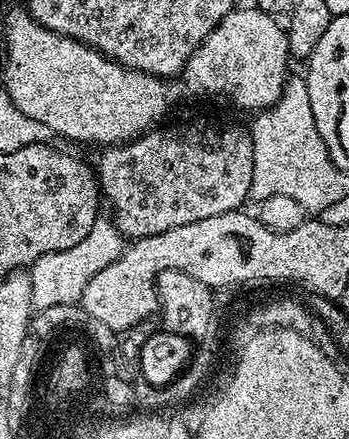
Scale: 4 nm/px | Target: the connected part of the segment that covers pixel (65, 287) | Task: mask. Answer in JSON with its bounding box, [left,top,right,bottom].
[29,218,125,310]

